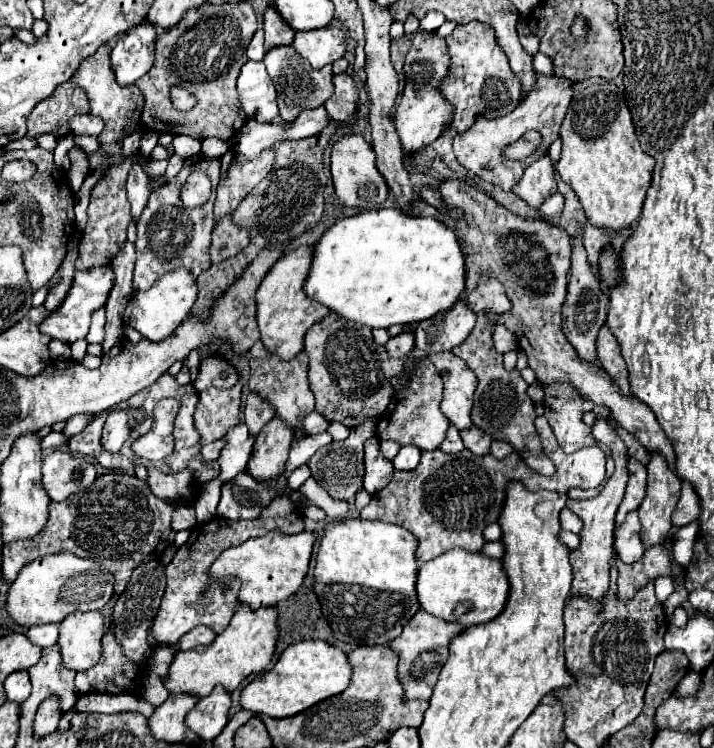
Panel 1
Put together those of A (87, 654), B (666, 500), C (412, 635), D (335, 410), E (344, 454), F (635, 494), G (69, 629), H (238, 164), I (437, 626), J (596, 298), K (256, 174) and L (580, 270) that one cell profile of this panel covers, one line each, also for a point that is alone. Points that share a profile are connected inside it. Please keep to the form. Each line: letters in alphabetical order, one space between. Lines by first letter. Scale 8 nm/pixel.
A G
B
C I
D
E
F
H K
J L

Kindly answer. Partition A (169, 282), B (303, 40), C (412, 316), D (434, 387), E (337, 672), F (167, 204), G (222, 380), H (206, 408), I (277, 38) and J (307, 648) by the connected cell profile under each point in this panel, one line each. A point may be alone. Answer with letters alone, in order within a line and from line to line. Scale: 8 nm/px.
A
B
C
D
E J
F
G
H
I

